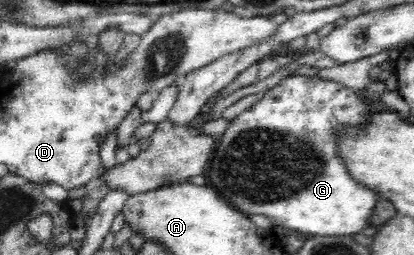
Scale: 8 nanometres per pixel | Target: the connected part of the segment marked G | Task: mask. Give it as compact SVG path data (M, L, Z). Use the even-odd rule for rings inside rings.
M289 75L280 83L272 84L263 98L230 120L205 173L206 178L209 176L207 184L221 192L238 211L247 215L263 214L283 228L317 236L359 234L369 225L369 216L373 214L379 194L349 175L345 161L337 154L334 134L345 128L365 128L371 116L367 103L361 102L355 91L341 82Z

